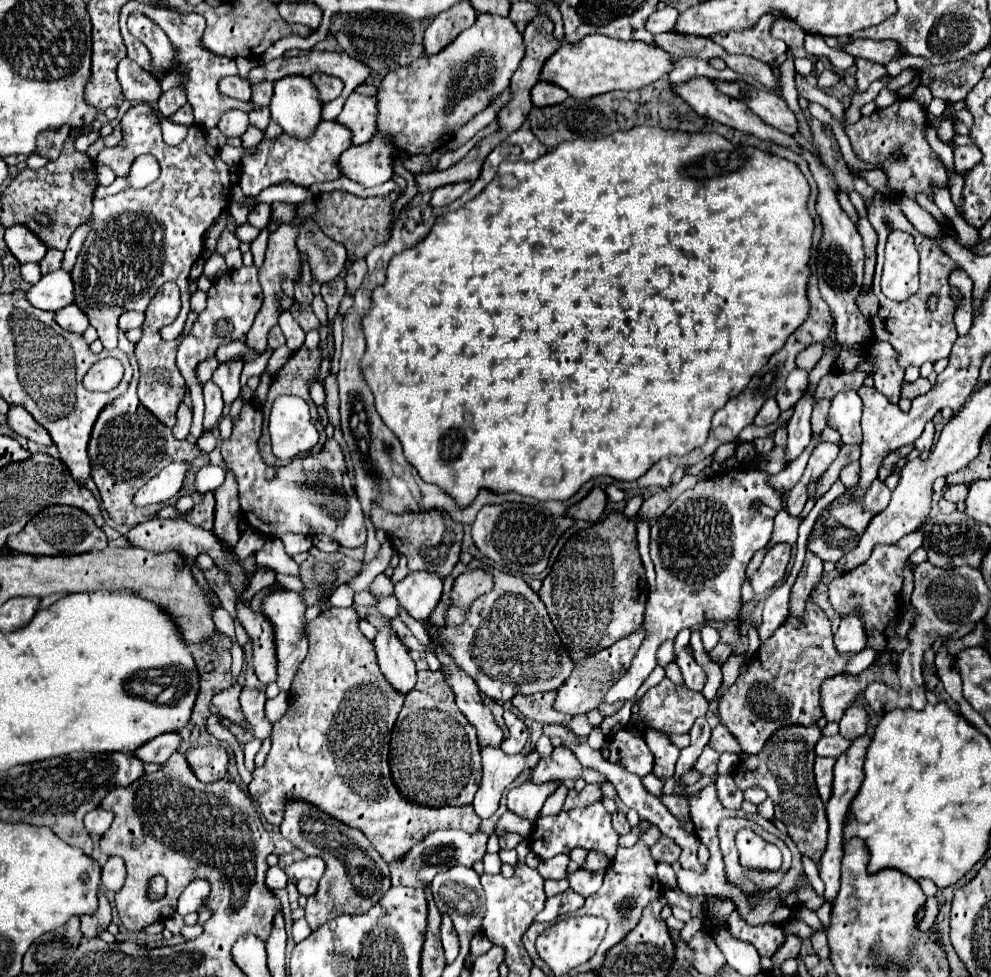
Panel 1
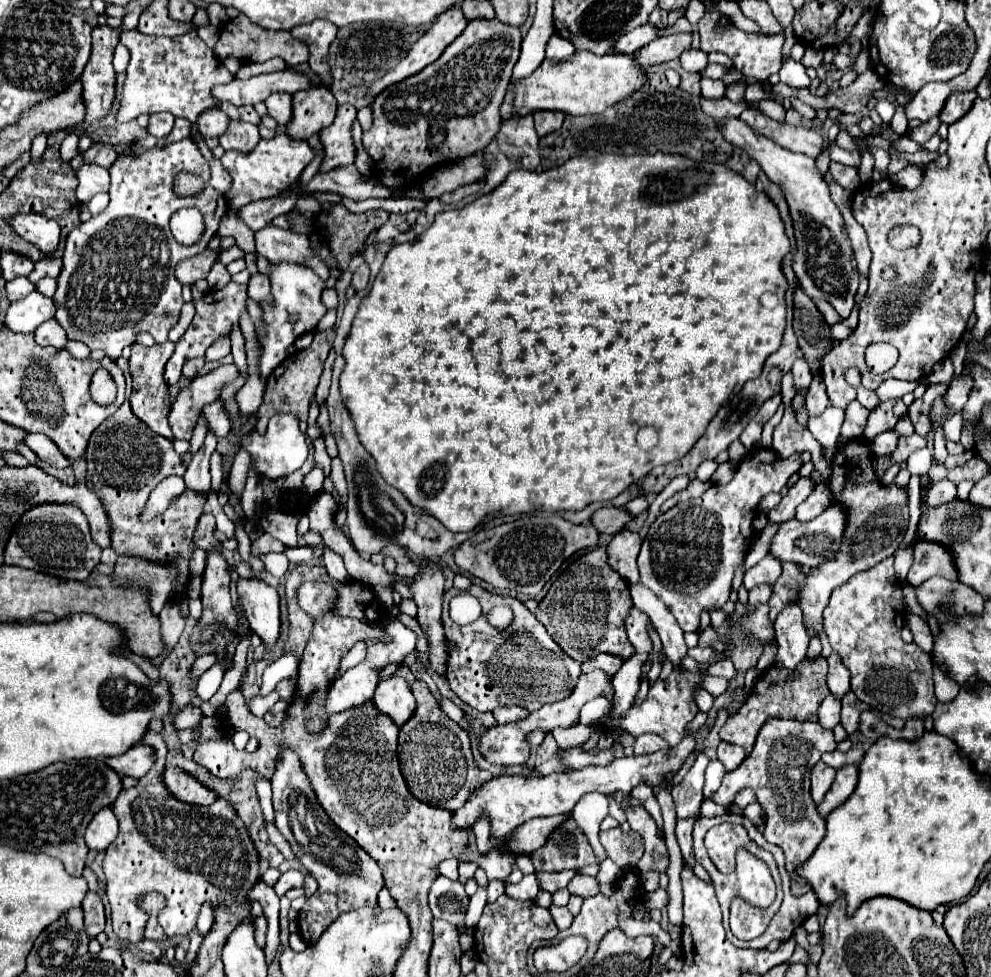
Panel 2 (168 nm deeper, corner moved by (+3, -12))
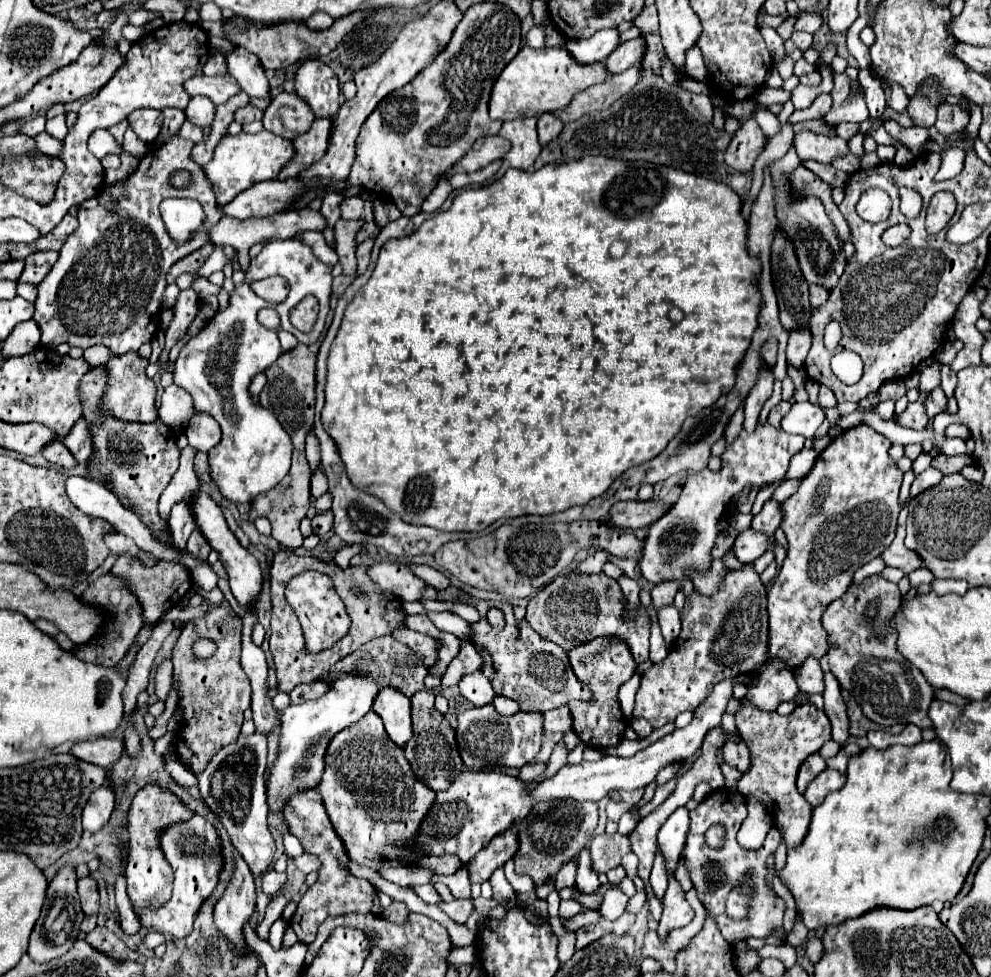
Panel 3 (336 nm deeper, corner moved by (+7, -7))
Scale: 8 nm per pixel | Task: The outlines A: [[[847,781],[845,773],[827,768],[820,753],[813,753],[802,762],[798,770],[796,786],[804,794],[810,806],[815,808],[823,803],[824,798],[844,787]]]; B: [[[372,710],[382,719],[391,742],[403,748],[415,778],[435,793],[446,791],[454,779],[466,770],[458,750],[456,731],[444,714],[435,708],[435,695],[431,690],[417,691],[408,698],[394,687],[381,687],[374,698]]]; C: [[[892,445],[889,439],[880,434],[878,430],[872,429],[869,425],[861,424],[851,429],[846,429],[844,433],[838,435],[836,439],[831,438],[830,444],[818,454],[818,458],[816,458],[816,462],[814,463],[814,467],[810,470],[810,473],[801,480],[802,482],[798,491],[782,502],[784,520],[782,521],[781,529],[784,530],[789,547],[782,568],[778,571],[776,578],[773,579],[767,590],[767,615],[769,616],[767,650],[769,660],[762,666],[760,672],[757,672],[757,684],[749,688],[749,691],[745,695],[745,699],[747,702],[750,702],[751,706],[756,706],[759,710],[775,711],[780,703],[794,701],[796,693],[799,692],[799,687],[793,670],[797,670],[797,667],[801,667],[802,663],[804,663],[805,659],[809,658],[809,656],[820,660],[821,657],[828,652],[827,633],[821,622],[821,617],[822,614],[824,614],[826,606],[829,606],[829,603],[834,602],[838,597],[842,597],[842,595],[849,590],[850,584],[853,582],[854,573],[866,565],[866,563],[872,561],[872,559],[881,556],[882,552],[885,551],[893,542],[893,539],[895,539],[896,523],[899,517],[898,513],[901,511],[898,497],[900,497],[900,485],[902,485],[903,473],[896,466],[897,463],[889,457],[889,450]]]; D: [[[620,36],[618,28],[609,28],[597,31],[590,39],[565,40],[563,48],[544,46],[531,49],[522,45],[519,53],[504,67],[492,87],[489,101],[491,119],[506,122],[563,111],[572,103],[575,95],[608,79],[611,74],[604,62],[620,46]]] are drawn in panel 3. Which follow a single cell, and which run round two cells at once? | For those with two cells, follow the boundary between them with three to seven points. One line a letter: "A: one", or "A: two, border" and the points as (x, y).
A: two, border (827, 768), (807, 785), (803, 793)
B: two, border (411, 698), (410, 726), (412, 734), (403, 748)
C: two, border (769, 658), (778, 657), (792, 670)
D: two, border (564, 46), (579, 62), (591, 63), (594, 60), (603, 62)

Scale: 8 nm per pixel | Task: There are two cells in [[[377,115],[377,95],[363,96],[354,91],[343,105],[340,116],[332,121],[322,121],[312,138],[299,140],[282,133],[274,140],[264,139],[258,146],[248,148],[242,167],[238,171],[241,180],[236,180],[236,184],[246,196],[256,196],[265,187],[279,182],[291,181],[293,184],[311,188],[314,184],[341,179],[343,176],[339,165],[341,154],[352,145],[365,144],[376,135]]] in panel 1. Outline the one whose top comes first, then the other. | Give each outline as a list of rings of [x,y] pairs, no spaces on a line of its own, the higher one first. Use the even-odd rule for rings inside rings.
[[[355,91],[349,95],[337,122],[353,132],[353,145],[365,144],[378,132],[377,95],[361,95]]]
[[[337,119],[322,121],[312,138],[299,140],[282,133],[274,140],[261,140],[258,146],[248,148],[242,167],[238,171],[238,174],[241,174],[241,180],[236,180],[236,184],[241,187],[241,191],[246,196],[256,196],[265,187],[279,182],[291,181],[293,184],[311,188],[314,184],[341,179],[343,172],[339,160],[341,154],[352,145],[353,132],[347,126],[337,122]]]

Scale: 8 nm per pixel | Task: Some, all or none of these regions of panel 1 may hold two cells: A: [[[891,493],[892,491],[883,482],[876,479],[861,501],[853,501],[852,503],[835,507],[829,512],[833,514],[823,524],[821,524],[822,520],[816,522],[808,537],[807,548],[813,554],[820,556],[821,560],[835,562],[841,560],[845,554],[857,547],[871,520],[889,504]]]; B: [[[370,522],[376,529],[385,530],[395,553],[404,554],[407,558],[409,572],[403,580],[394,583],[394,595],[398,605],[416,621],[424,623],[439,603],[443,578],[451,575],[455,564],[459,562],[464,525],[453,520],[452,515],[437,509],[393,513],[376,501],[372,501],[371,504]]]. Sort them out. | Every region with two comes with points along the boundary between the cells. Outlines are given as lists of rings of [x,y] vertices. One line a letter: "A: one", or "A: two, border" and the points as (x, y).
A: one
B: two, border (409, 571), (421, 569), (435, 571), (443, 577)

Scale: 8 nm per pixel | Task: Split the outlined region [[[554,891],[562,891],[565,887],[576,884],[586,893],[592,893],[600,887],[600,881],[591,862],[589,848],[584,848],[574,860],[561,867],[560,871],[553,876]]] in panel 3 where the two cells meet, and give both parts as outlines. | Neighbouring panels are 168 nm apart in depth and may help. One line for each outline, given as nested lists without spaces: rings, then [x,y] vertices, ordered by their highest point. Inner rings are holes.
[[[588,847],[580,851],[579,858],[577,858],[575,884],[586,893],[596,891],[601,885],[596,872],[594,872]]]
[[[575,855],[574,860],[566,863],[565,866],[561,867],[560,871],[553,876],[554,891],[559,892],[565,887],[575,885],[577,858],[579,858],[579,855]]]

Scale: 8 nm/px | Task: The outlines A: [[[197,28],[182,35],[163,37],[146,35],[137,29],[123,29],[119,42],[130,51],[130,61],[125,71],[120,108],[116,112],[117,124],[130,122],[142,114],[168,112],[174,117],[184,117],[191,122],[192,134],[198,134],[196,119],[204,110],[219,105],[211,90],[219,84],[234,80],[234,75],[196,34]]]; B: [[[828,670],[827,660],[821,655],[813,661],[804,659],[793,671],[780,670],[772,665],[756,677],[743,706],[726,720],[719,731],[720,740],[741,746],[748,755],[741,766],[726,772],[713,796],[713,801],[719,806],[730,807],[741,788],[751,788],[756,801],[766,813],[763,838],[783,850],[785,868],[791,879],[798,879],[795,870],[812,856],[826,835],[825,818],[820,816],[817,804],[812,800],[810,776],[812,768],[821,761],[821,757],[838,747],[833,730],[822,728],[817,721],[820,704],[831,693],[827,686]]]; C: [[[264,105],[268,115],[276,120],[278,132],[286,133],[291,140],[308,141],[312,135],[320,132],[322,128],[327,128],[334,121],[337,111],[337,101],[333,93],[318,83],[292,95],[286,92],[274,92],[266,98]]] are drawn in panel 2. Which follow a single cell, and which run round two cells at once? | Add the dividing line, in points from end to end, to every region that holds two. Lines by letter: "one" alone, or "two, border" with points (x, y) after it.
A: one
B: two, border (816, 721), (802, 721), (781, 716), (771, 716), (758, 729), (748, 754)
C: two, border (291, 95), (290, 116), (283, 125), (282, 131)

